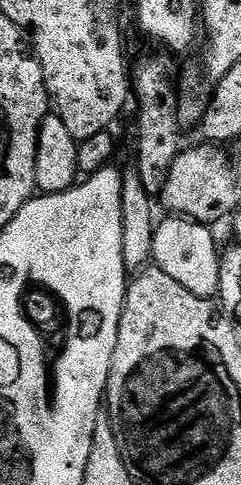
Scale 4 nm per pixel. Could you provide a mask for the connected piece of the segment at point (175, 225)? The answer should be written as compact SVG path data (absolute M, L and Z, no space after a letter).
M166 216L166 221L156 226L153 231L152 264L167 271L175 283L187 287L191 295L213 299L221 292L221 258L222 250L217 250L217 241L208 224L190 221L187 217Z

